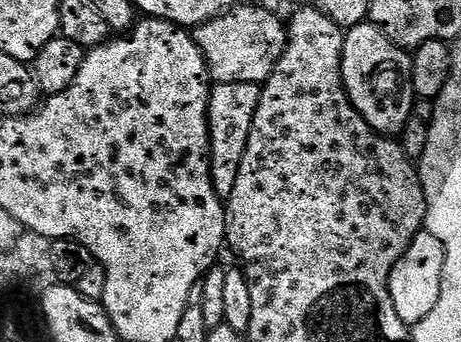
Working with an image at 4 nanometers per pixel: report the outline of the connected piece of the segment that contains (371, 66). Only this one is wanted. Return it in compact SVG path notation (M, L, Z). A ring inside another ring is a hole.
M367 21L349 28L342 50L342 83L350 104L364 117L373 131L387 137L397 136L415 114L416 96L410 78L411 56L395 45L373 23Z

